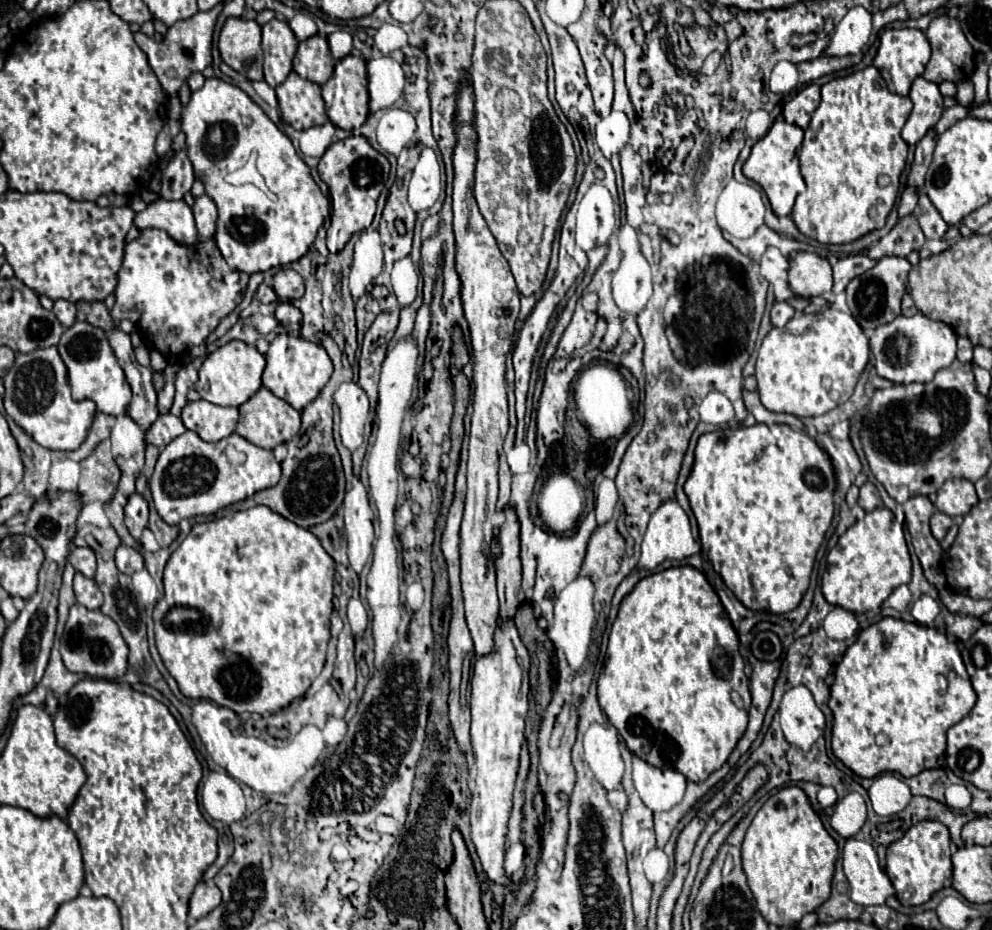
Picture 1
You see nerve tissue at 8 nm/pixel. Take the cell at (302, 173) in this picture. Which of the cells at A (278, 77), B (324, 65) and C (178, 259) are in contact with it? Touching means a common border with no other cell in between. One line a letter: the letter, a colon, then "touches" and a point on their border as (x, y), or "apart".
A: apart
B: apart
C: touches (227, 263)

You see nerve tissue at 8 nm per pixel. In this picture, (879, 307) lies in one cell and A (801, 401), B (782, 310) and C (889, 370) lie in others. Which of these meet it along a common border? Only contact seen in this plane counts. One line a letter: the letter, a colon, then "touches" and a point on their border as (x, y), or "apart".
A: touches (857, 322)
B: apart
C: touches (885, 324)

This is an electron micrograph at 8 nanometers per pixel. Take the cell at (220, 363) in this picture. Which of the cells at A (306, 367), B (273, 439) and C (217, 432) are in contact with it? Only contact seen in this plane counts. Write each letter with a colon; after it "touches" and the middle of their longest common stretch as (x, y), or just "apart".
A: touches (263, 370)
B: touches (249, 397)
C: touches (218, 404)

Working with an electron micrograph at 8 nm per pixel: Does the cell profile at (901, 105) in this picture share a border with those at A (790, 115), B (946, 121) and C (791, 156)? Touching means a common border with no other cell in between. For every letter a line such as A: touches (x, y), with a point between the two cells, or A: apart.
A: touches (815, 109)
B: apart
C: touches (800, 173)

